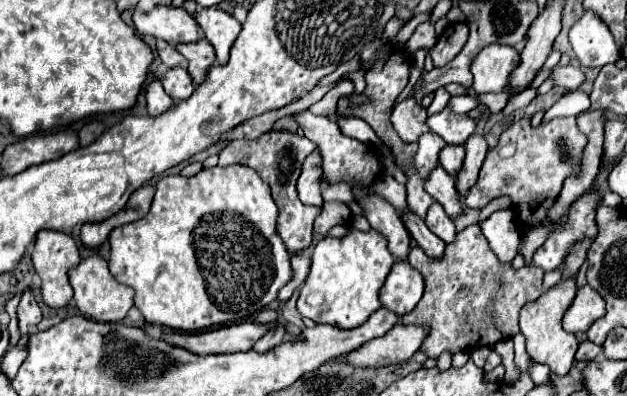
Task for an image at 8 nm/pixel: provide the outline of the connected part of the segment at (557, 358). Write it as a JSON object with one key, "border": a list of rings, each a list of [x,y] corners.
{"border":[[[566,279],[560,285],[544,291],[540,299],[536,299],[536,303],[528,303],[528,307],[520,311],[520,329],[526,337],[528,355],[536,363],[546,363],[550,371],[556,375],[568,375],[568,371],[572,369],[576,349],[578,349],[576,337],[562,329],[562,317],[574,299],[574,293],[576,293],[576,281]]]}

